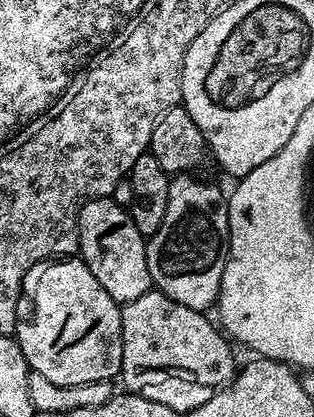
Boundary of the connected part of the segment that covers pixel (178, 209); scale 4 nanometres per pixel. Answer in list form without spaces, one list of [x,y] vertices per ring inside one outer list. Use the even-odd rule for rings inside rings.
[[[178,174],[169,183],[163,224],[145,243],[147,272],[151,272],[154,287],[175,304],[209,312],[217,305],[223,268],[229,258],[229,204],[226,191],[193,177],[197,176]]]

